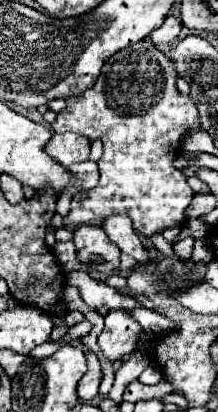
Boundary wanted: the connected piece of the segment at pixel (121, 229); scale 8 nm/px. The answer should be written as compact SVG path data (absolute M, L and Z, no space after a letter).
M109 216L103 220L103 230L107 236L119 246L121 252L133 256L139 264L147 264L151 260L149 252L141 244L137 232L133 230L133 224L127 216Z

